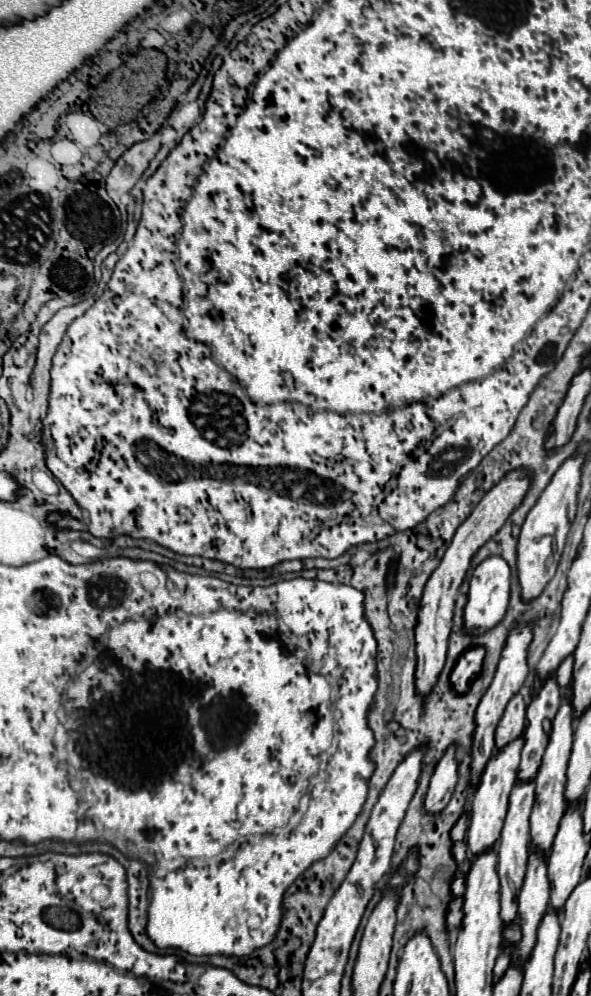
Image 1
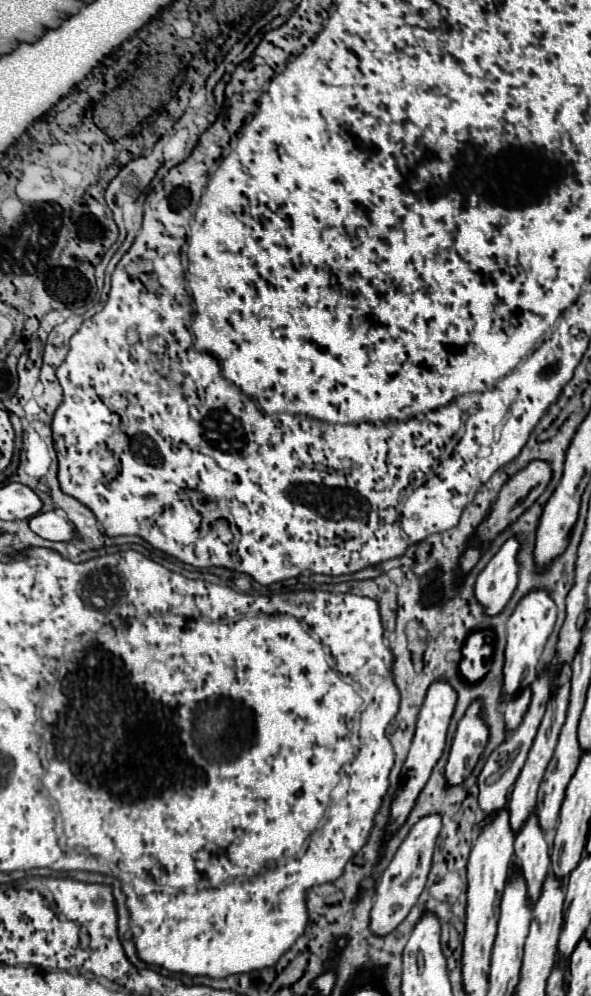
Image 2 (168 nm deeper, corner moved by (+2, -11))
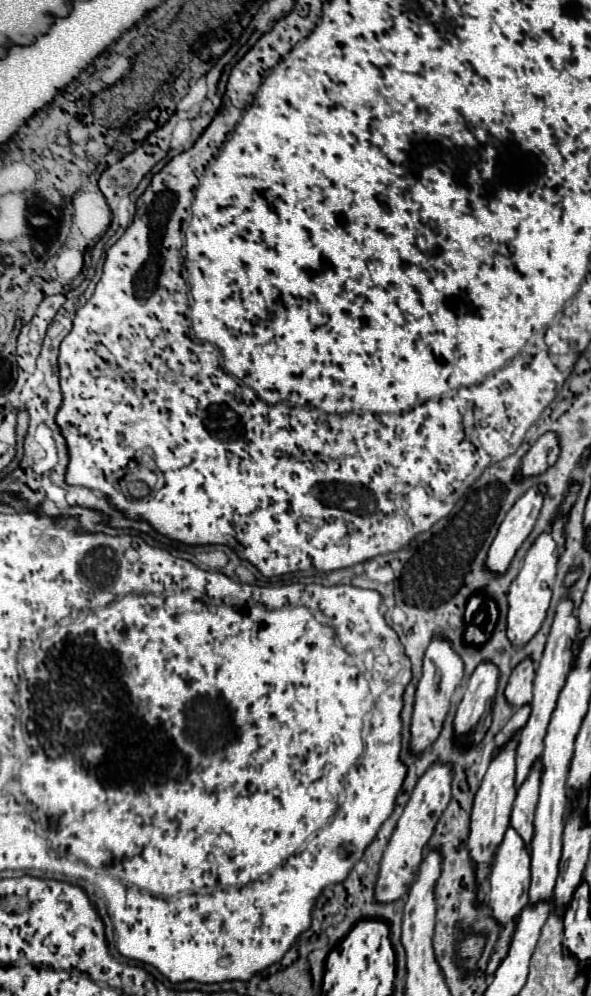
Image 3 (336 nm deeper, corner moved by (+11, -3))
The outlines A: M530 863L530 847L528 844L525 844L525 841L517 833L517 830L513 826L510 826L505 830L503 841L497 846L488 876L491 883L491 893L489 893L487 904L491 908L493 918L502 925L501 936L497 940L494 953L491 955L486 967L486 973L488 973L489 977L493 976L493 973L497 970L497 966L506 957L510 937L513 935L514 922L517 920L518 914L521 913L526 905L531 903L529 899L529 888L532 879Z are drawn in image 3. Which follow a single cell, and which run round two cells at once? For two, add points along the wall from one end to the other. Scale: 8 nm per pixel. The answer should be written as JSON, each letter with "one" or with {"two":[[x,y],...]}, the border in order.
{"A":"one"}

